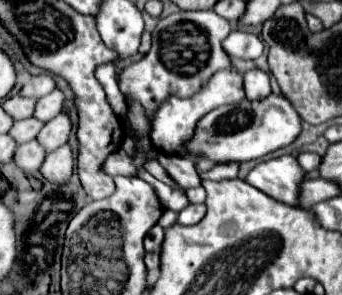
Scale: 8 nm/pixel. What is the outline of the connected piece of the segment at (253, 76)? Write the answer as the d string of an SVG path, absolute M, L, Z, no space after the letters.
M252 68L244 74L244 90L248 100L262 100L270 94L270 78L260 68Z

